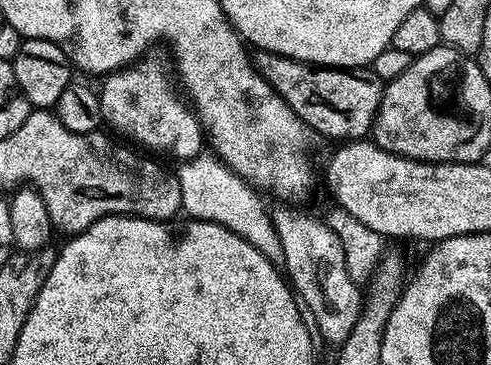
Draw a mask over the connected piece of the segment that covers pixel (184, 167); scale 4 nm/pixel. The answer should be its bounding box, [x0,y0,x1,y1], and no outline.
[176,152,283,263]

